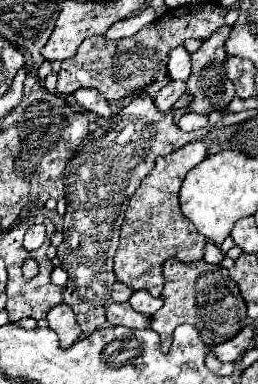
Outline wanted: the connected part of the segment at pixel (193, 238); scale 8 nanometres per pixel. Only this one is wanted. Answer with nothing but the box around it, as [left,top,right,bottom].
[114,141,208,297]

